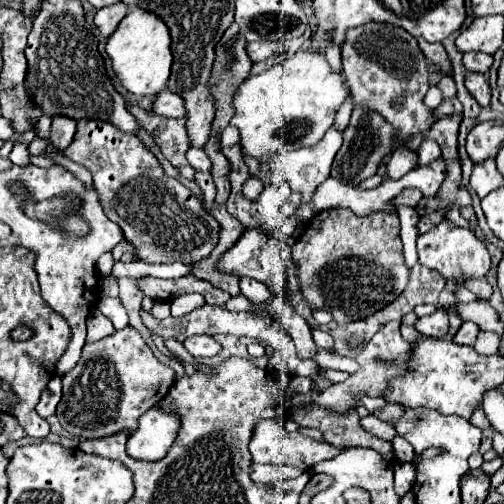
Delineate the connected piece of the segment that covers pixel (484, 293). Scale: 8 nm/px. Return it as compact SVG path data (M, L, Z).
M486 279L468 281L466 287L468 287L474 295L478 295L478 297L482 297L482 299L490 299L490 295L492 295L492 287L490 287L490 283L488 283Z

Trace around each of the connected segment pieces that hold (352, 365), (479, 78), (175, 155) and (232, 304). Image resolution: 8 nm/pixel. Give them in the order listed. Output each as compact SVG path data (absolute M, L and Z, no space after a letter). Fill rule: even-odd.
M316 347L312 359L320 367L326 367L326 369L340 369L340 371L346 371L346 373L356 373L358 371L358 363L352 357L340 355L336 351L320 351L320 347Z
M466 73L464 85L466 85L468 93L480 103L480 107L488 107L490 105L490 85L488 85L486 75Z
M128 107L128 111L134 113L138 123L150 133L154 143L160 147L162 155L180 171L180 175L194 181L196 171L190 167L190 163L184 157L190 147L186 129L184 129L186 119L166 119L154 113L146 113L138 107Z
M238 295L238 297L230 299L228 303L224 303L224 307L228 307L228 311L248 311L250 309L250 301L244 295Z

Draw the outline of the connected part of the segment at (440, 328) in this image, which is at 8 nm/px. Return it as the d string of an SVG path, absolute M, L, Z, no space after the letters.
M438 309L436 313L422 317L414 323L414 327L426 335L426 337L434 337L434 339L442 339L448 333L448 313Z

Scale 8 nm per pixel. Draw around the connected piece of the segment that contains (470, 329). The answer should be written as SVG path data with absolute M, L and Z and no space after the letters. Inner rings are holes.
M462 323L462 327L454 335L454 341L458 345L474 345L478 333L480 333L480 329L476 327L476 323Z

